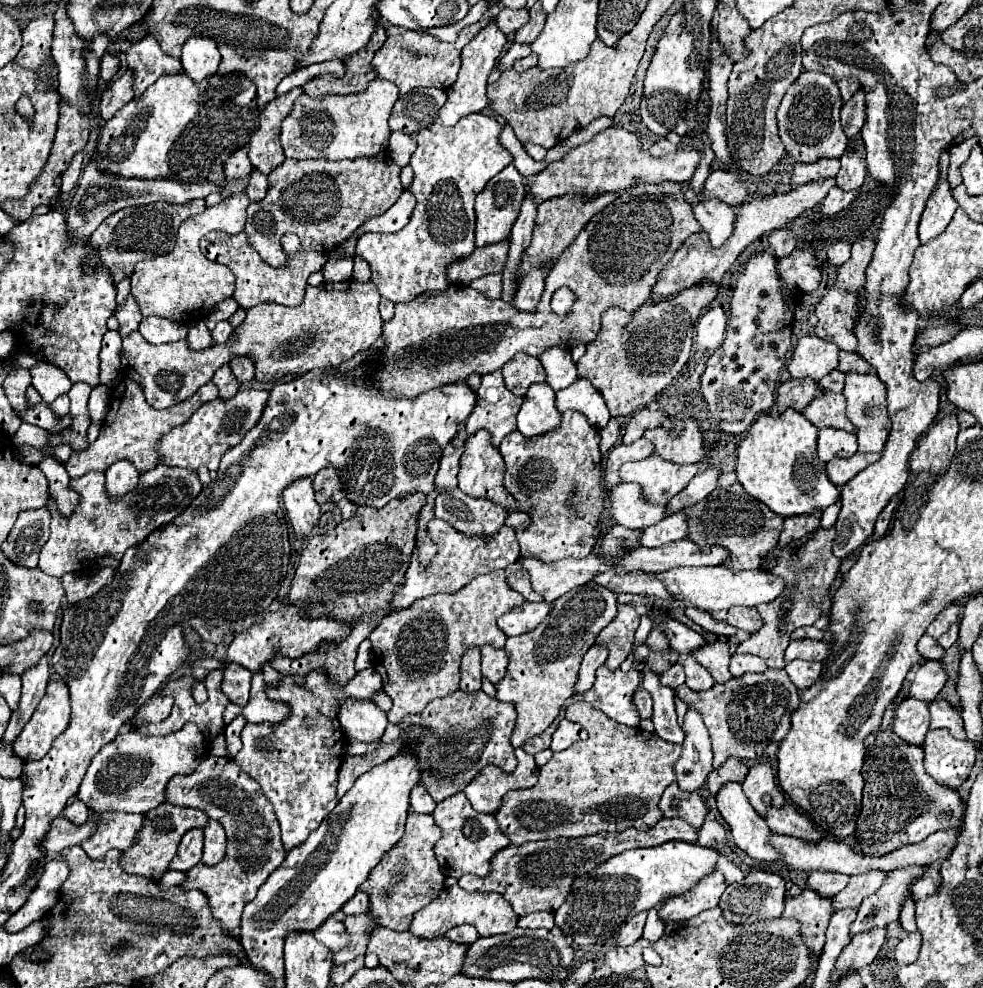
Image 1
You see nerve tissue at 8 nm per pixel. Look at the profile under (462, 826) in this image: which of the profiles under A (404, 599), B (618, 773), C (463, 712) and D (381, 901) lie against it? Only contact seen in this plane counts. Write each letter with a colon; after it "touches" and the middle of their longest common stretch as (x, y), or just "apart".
A: apart
B: touches (500, 829)
C: touches (450, 795)
D: touches (434, 846)

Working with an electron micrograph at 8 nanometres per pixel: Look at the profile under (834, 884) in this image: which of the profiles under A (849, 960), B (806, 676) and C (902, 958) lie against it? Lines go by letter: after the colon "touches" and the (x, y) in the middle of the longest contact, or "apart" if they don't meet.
A: apart
B: apart
C: apart

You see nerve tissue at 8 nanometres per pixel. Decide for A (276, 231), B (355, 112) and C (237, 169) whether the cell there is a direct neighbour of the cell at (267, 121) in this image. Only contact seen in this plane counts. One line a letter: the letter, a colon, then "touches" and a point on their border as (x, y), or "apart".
A: touches (276, 166)
B: touches (281, 125)
C: touches (248, 157)

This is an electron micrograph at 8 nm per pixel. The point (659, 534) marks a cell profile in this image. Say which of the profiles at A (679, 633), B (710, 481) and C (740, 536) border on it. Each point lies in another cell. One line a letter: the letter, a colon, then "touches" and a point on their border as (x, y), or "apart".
A: apart
B: touches (674, 512)
C: touches (687, 522)

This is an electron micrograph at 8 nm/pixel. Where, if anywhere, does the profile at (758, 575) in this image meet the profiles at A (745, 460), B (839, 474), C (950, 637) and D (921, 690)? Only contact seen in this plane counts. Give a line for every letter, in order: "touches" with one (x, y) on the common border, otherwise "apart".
A: apart
B: apart
C: apart
D: apart

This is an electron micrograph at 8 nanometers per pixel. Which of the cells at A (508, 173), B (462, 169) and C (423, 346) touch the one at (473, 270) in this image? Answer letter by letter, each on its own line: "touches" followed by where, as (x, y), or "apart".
A: touches (492, 243)
B: touches (454, 260)
C: touches (459, 282)

